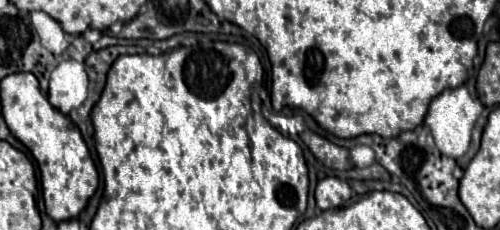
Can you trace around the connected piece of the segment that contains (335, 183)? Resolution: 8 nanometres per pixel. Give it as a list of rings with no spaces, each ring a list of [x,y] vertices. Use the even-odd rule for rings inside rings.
[[[324,178],[316,186],[316,204],[320,210],[330,210],[338,208],[344,202],[348,202],[352,196],[352,188],[348,182],[340,178]]]

